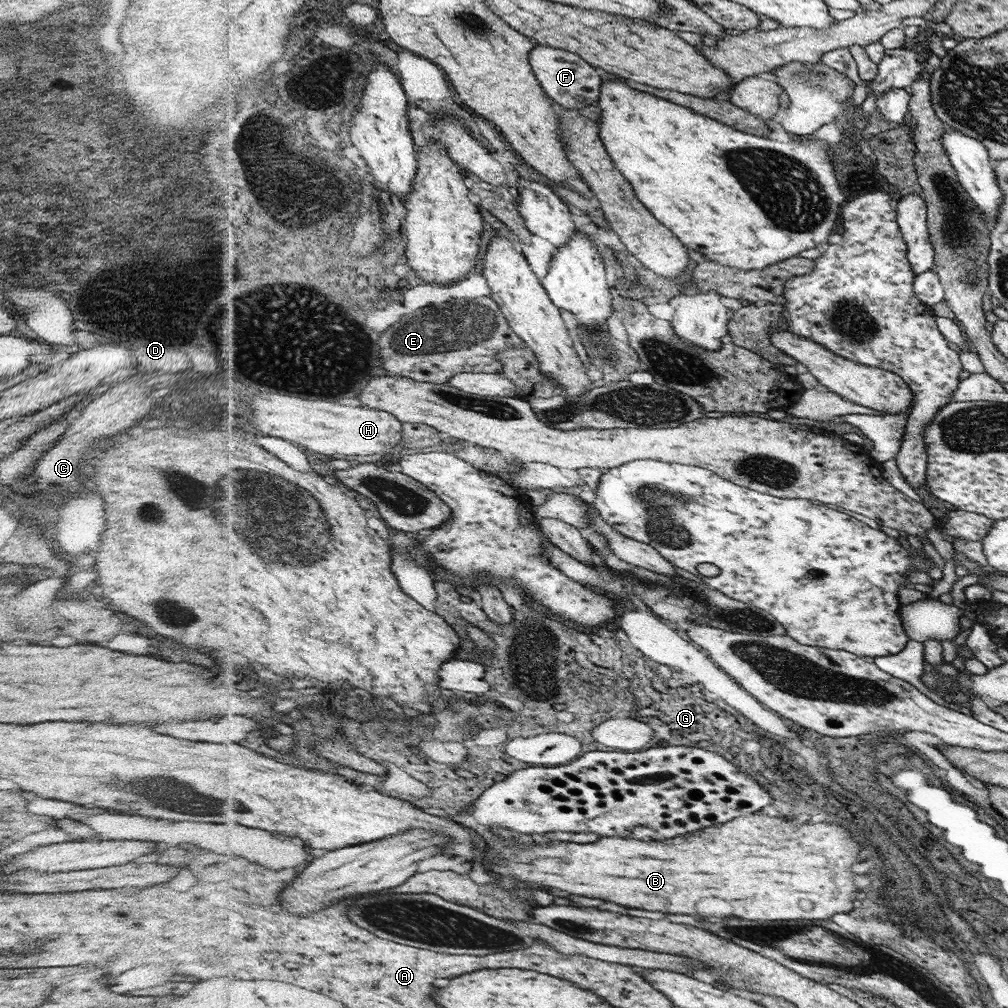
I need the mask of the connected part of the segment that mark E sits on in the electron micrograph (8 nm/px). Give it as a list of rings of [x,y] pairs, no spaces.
[[[471,274],[452,286],[438,284],[418,285],[404,293],[403,305],[412,310],[395,324],[389,326],[382,338],[382,362],[392,376],[402,375],[414,380],[450,383],[460,373],[500,373],[502,363],[496,359],[498,352],[522,348],[525,342],[510,328],[499,306],[491,298],[491,288],[483,274]]]

